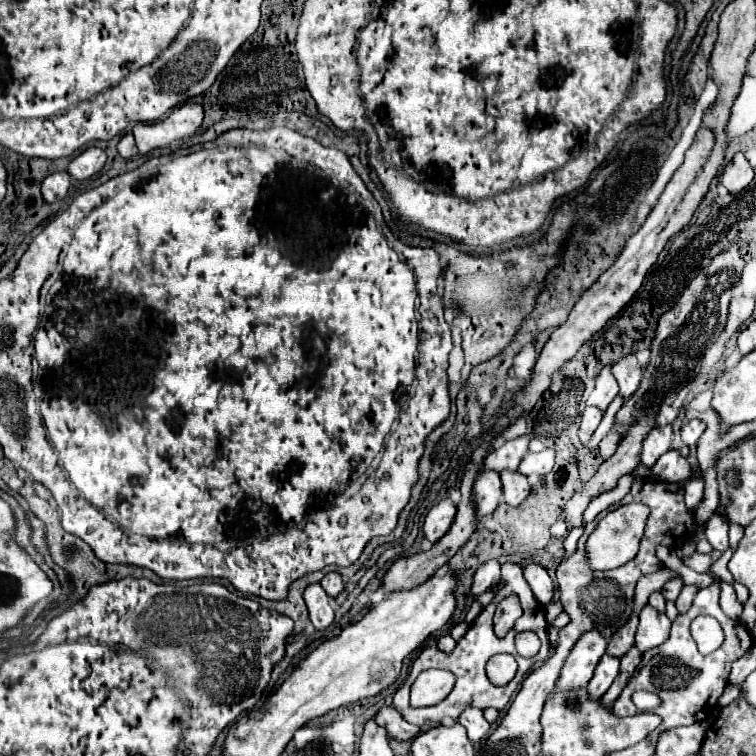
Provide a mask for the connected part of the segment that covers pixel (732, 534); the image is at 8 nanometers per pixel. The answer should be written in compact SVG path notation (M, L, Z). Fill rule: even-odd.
M729 522L729 543L730 547L733 548L734 550L737 549L739 541L742 539L744 535L744 527L734 523L734 522Z

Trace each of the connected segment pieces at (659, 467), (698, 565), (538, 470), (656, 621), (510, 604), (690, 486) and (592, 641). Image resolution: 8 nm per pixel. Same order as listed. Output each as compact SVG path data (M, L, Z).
M670 450L666 454L660 456L660 460L652 466L652 476L654 478L664 478L664 480L670 480L670 482L686 482L690 476L692 476L692 470L690 470L690 464L686 458L680 456L678 450Z
M712 550L710 554L698 554L698 552L694 552L694 556L686 558L684 564L688 564L696 572L706 572L710 568L710 564L714 564L720 556L722 556L722 552L716 552L716 550Z
M546 448L546 450L538 452L538 454L526 454L522 458L522 464L520 464L518 470L524 476L530 476L530 474L544 476L544 474L548 474L552 470L552 466L554 466L554 450Z
M646 604L638 618L640 624L636 630L636 646L638 650L642 650L642 654L666 642L666 638L670 636L670 620L666 614L660 614L650 604Z
M506 596L498 604L498 608L496 608L496 614L494 614L494 632L498 636L504 636L521 615L522 608L517 596Z
M702 480L688 482L688 484L684 486L684 490L686 490L686 506L692 509L696 508L696 506L698 506L698 502L702 500L702 490L704 490Z
M596 630L586 632L578 644L572 648L562 674L558 678L558 690L580 690L586 688L598 660L606 652L606 638L602 638Z

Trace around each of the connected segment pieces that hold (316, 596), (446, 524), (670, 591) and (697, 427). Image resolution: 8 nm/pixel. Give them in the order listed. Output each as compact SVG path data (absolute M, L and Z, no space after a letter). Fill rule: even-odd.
M312 584L304 592L304 600L310 612L310 620L316 630L326 630L334 624L334 610L330 606L328 594L322 590L320 584Z
M450 498L438 502L428 514L426 514L426 520L424 520L424 538L430 540L432 544L438 542L450 528L452 520L456 516L456 506L452 504Z
M676 577L668 581L662 588L661 592L666 600L675 601L679 596L682 587L683 581L680 577Z
M690 420L690 422L686 422L686 424L682 426L682 430L680 430L682 442L684 442L686 446L694 446L696 440L702 436L704 430L706 430L706 424L704 424L702 420Z

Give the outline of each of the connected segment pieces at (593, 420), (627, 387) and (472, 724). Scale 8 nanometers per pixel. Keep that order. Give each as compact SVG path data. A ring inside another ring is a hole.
M586 408L584 410L582 424L580 424L580 430L578 430L578 438L580 438L582 444L586 444L592 438L592 434L598 428L600 420L602 420L602 412L598 408Z
M628 354L620 362L616 362L612 366L612 374L618 380L622 398L628 398L630 394L634 394L634 390L640 384L640 378L642 378L642 370L640 370L640 364L638 364L634 354Z
M466 708L462 712L462 716L458 718L458 722L468 730L470 742L482 740L488 734L488 730L490 730L490 724L486 722L486 718L484 718L480 708Z

